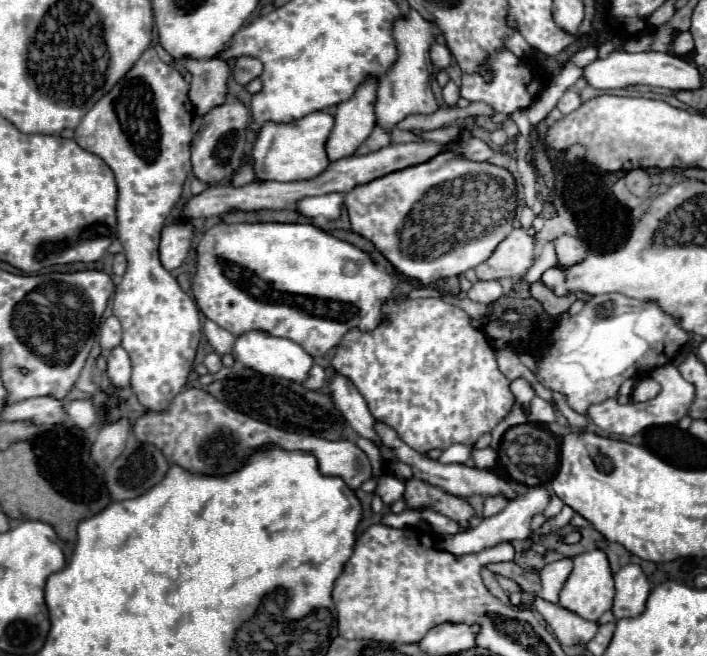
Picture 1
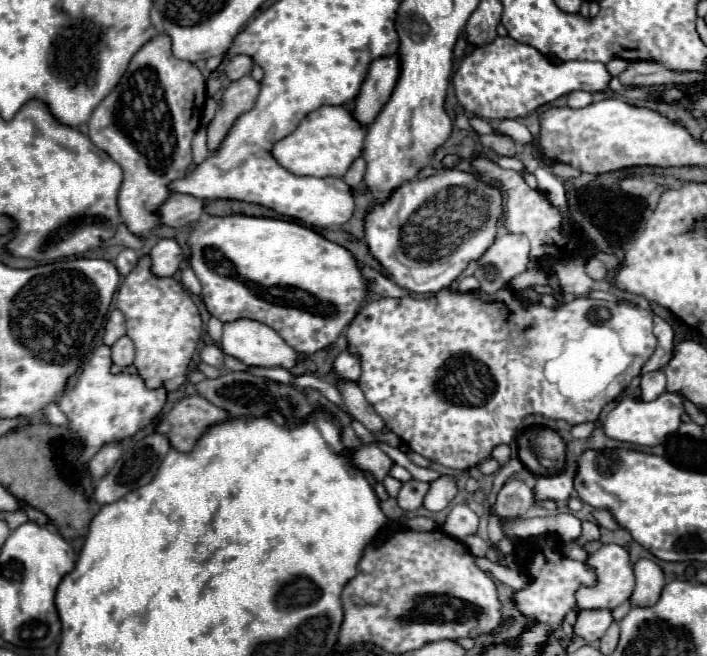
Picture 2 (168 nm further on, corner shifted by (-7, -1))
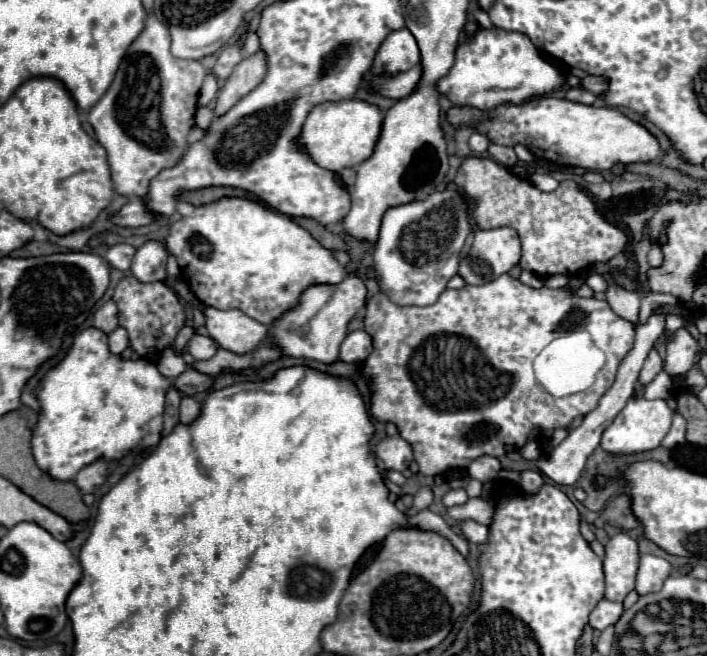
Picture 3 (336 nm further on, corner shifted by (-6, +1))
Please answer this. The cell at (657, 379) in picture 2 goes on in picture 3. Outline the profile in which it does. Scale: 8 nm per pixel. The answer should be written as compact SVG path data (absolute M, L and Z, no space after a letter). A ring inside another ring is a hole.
M650 350L640 372L640 384L648 386L660 372L662 372L662 356L658 354L658 350Z

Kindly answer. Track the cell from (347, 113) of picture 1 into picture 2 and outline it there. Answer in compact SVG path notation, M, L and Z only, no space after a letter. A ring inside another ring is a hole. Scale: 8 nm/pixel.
M399 54L383 56L371 62L369 74L359 90L355 112L353 112L363 126L369 126L375 120L375 116L381 112L381 108L387 104L399 80L399 72L401 72Z

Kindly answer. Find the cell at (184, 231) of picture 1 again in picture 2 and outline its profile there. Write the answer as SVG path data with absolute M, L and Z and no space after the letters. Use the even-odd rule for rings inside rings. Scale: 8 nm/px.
M163 238L151 248L149 258L151 258L153 276L157 278L173 276L179 270L179 264L183 260L181 246L173 238Z

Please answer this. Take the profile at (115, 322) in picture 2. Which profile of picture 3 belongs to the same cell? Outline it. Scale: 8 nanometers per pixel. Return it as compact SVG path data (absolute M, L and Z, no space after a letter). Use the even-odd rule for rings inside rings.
M108 300L96 314L94 314L94 326L102 330L104 334L110 334L118 328L118 308L112 300Z

